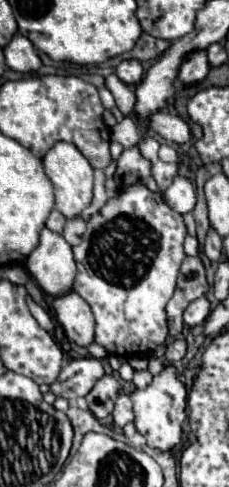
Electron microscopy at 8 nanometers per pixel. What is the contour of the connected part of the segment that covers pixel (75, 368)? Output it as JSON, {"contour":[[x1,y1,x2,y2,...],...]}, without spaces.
{"contour":[[94,357,74,359,62,367,58,379,50,385,50,391,56,397,74,401,76,397,86,397,94,383,104,375,102,361]]}

